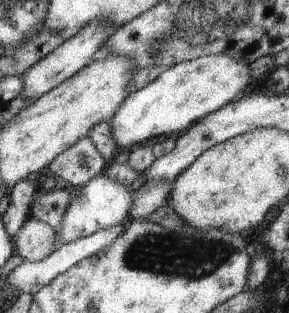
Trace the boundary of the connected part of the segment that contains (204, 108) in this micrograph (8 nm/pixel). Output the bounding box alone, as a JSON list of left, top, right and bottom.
[109,54,249,151]

